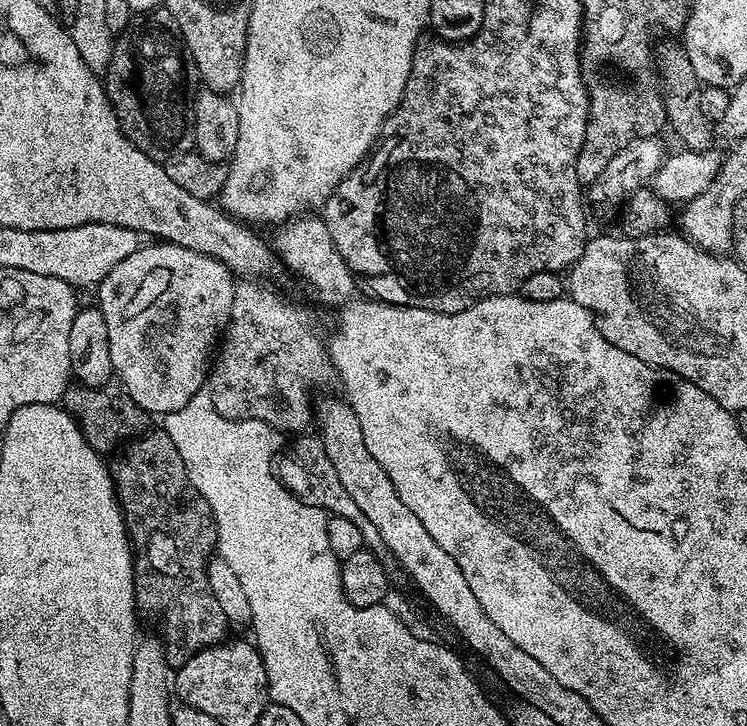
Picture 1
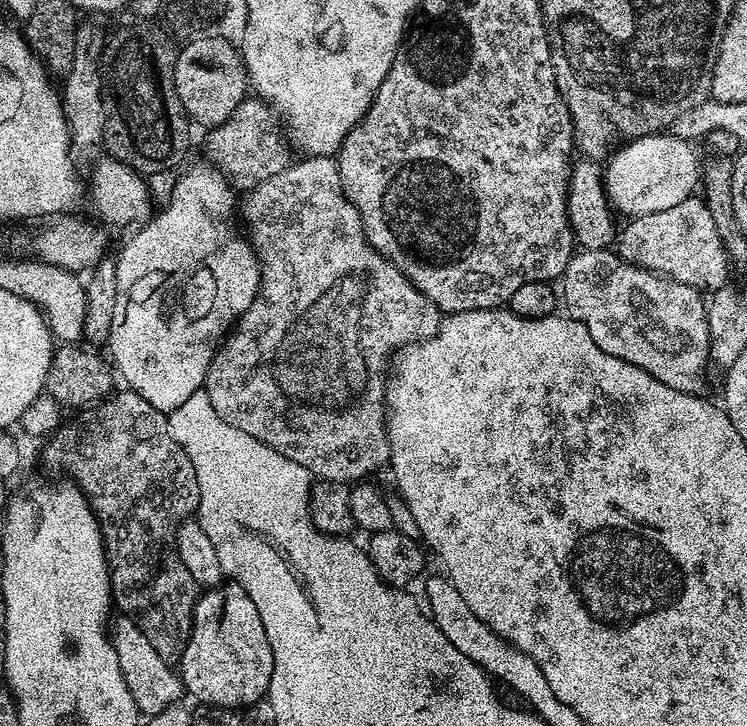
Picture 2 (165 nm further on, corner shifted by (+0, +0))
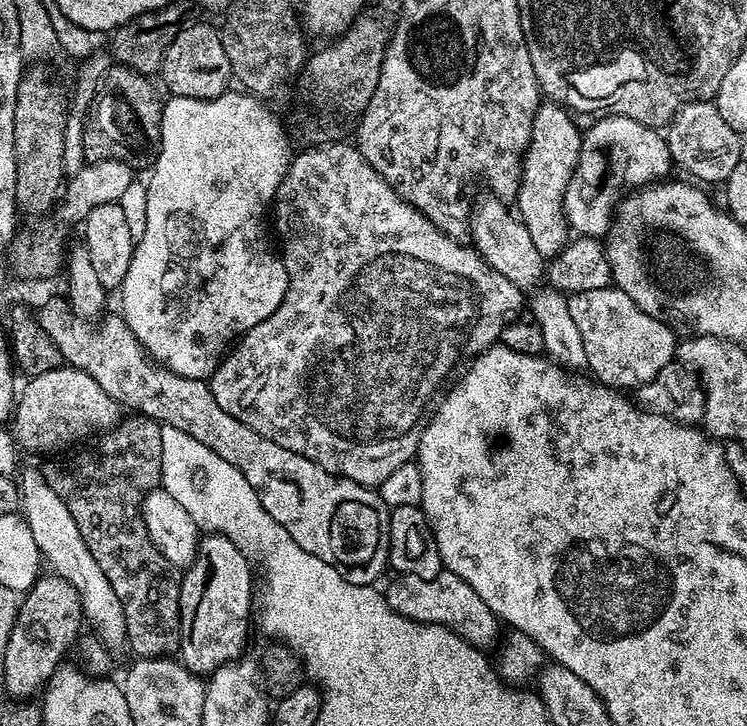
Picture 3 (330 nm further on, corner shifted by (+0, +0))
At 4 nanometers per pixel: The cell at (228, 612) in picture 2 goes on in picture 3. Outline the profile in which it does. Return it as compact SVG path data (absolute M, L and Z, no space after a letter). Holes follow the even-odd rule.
M208 534L200 541L200 551L196 554L196 561L181 575L180 578L180 647L178 656L182 663L197 674L211 674L217 672L224 664L229 664L231 660L239 660L245 655L244 647L248 644L248 623L252 620L252 568L247 556L234 542L230 542L229 536L218 536Z

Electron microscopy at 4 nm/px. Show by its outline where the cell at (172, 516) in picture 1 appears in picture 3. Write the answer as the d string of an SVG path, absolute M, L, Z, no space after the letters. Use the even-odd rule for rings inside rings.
M132 414L127 418L103 433L89 452L80 452L73 460L60 460L49 468L45 467L43 473L54 494L66 502L66 510L70 510L70 518L74 518L78 526L82 542L86 542L90 554L94 554L94 562L102 566L102 574L110 578L110 586L114 586L114 594L118 594L118 602L122 602L122 610L126 614L127 647L133 648L140 658L168 656L180 647L181 573L173 564L166 562L158 546L150 542L150 534L146 534L144 519L140 517L144 493L160 484L162 428L148 416Z

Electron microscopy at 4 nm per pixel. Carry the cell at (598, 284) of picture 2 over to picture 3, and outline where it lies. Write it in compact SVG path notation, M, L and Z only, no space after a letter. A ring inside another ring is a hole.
M605 286L578 292L568 304L571 317L582 334L587 371L592 371L591 375L599 383L617 390L636 390L673 363L678 352L678 339L672 333L675 331L665 321L641 310L622 289Z

